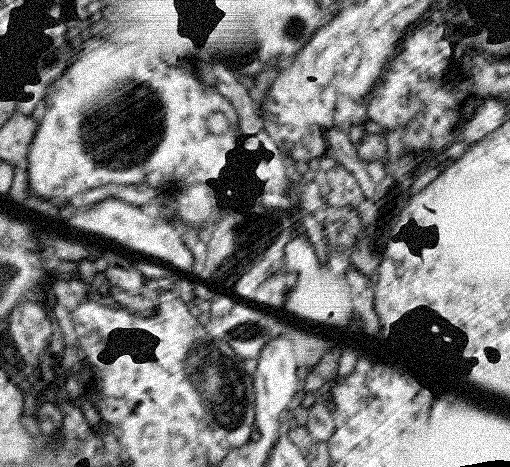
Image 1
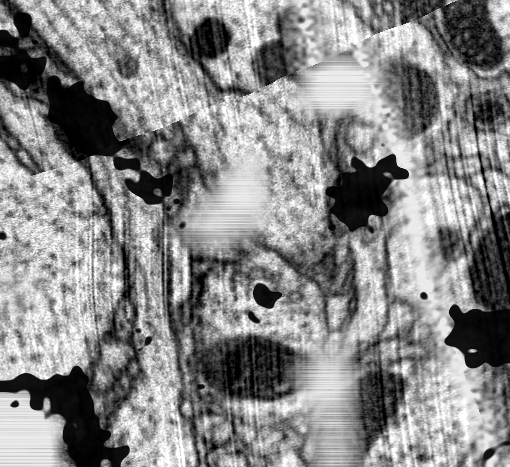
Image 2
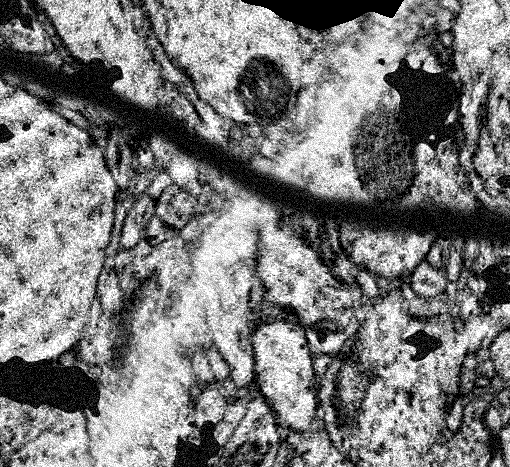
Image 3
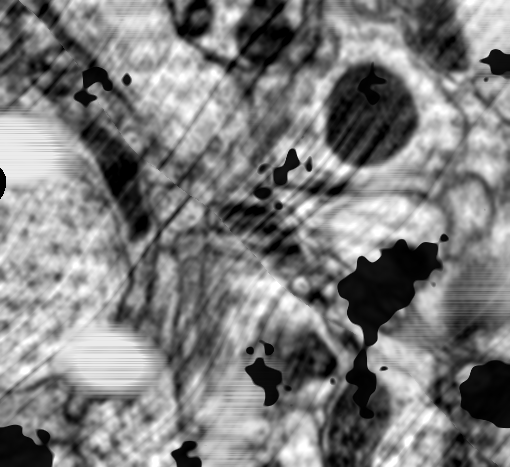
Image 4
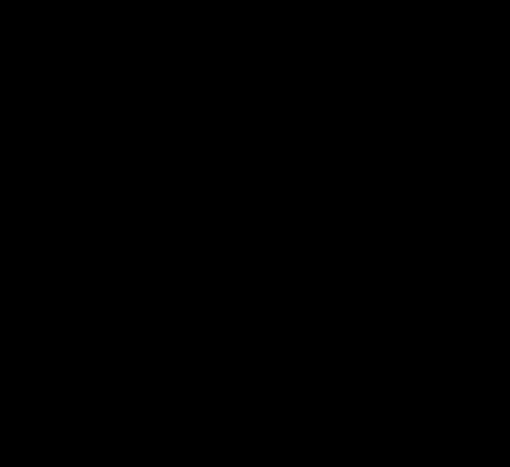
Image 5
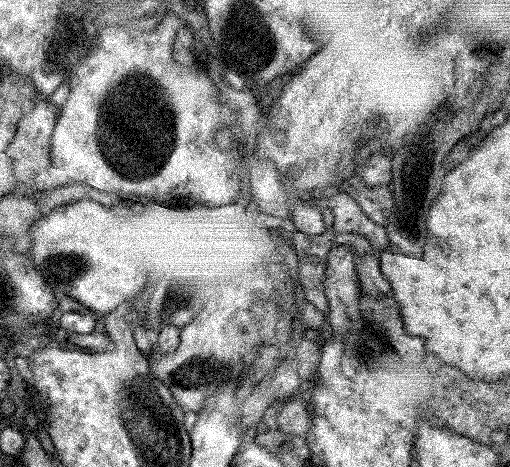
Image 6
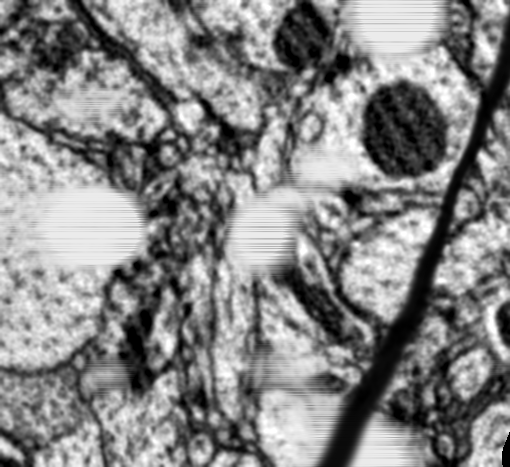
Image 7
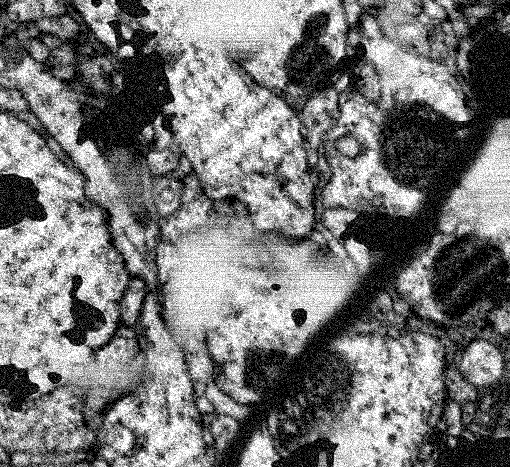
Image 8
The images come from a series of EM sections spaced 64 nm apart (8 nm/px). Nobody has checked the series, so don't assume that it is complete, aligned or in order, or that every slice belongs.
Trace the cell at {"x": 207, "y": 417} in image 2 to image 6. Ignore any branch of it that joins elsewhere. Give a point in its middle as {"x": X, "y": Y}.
{"x": 292, "y": 419}

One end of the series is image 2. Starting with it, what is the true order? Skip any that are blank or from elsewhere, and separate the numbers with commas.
2, 8, 4, 6, 1, 7, 3

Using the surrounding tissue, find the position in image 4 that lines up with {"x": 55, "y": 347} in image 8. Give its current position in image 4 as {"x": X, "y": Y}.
{"x": 52, "y": 346}

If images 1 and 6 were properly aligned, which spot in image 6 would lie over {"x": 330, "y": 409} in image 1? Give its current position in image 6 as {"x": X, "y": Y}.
{"x": 308, "y": 407}

